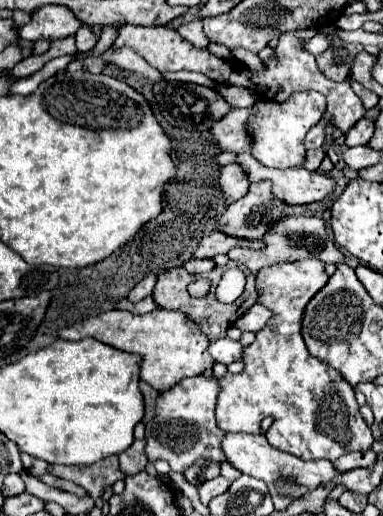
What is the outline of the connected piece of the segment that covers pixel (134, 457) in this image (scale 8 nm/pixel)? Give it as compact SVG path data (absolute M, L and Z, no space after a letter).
M135 440L129 450L121 452L121 470L127 476L135 476L145 470L147 466L147 454L145 454L145 440Z

